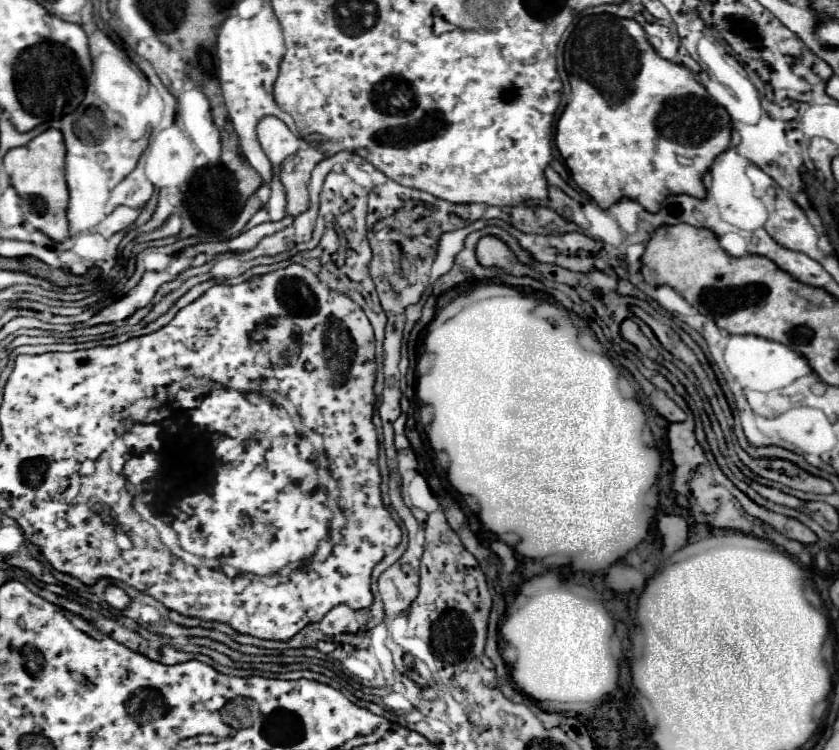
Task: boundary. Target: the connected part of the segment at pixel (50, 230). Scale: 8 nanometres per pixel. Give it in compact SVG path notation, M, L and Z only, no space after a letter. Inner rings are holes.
M47 129L37 135L27 147L15 147L5 155L5 171L11 177L11 185L19 193L25 219L39 231L43 231L55 243L61 243L69 237L67 227L67 203L69 191L65 183L65 145L63 135L57 129Z

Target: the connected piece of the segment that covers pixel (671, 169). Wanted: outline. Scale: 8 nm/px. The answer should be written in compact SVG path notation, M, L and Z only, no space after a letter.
M603 13L603 15L583 15L583 17L579 17L579 21L571 29L569 41L565 45L565 69L569 73L569 83L571 83L571 101L567 103L563 115L559 117L555 145L561 153L561 157L565 159L567 167L573 175L573 181L585 193L589 193L601 209L609 209L613 203L617 203L621 199L631 199L631 201L637 201L649 213L657 213L661 203L669 195L691 195L691 197L697 197L697 199L705 199L707 191L705 191L705 185L703 185L703 175L711 169L717 155L725 153L731 147L731 129L729 129L731 117L713 97L709 99L707 89L699 81L695 81L693 73L687 67L659 57L655 53L655 49L649 45L647 35L645 35L643 27L639 27L639 23L631 23L631 19L615 19L613 15Z

